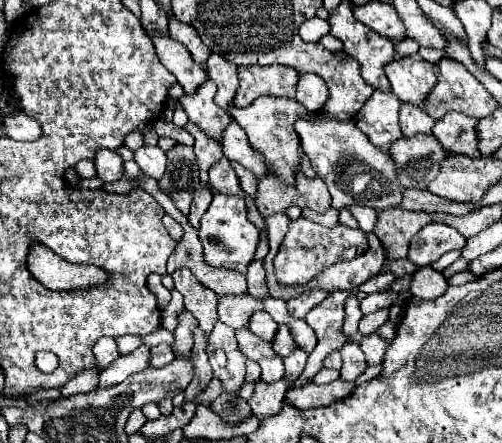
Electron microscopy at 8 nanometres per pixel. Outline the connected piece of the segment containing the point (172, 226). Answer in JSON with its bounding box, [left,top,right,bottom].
[162,214,182,238]

